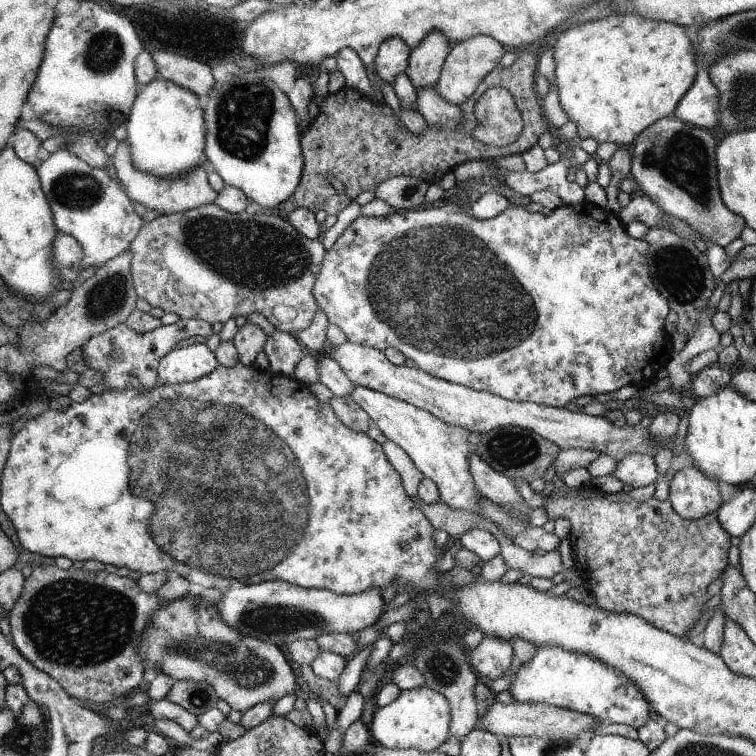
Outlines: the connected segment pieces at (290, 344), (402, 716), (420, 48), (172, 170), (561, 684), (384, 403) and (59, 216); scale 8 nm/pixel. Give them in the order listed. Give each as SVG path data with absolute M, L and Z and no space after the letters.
M276 329L266 340L263 351L268 358L271 373L297 380L295 368L307 350L294 336Z
M429 687L404 690L391 704L374 712L367 735L371 735L386 750L436 751L450 736L450 704L444 696Z
M434 30L411 50L405 74L410 78L416 92L438 83L442 64L451 48L452 44L448 42L448 38Z
M159 76L143 88L124 122L126 134L120 142L130 144L130 158L136 170L154 174L160 180L176 180L207 166L205 112L200 108L200 98L189 89Z
M560 644L536 648L532 661L519 662L511 674L515 678L506 691L514 701L546 704L586 714L600 721L626 724L637 731L646 724L652 712L640 688L634 686L634 682L630 682L624 674L588 654L568 652Z
M361 385L352 388L350 400L358 404L368 414L374 426L377 426L388 440L402 448L416 468L436 484L440 502L452 510L466 510L482 516L479 491L470 473L470 454L474 448L470 447L468 437L474 432L448 424L428 410Z
M69 151L50 153L45 163L36 168L42 189L52 206L58 231L68 234L82 248L82 258L78 262L82 270L100 268L129 250L129 245L137 239L143 220L134 212L132 202L126 196L128 192L114 182L116 178L112 178L106 169L94 168Z

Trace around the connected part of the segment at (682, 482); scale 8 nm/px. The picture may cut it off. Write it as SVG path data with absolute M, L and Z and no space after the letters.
M694 466L676 472L670 486L669 502L676 514L684 520L700 520L716 513L723 504L719 482L702 476Z

